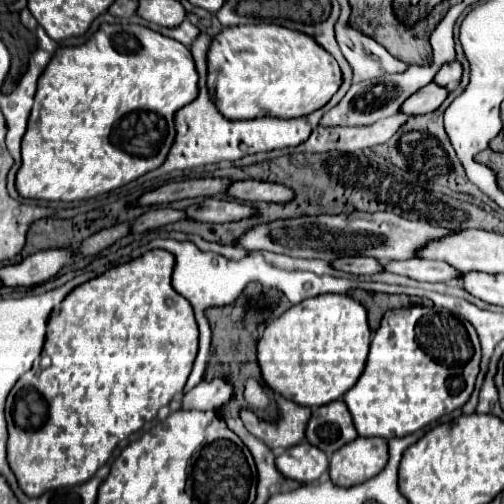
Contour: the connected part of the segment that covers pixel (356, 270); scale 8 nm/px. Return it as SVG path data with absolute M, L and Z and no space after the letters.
M342 257L342 259L330 261L330 265L336 271L352 273L352 275L372 275L372 273L382 271L380 263L376 259L368 259L368 257Z

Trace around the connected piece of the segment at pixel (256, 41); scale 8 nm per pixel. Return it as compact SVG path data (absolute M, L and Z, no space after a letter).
M275 23L257 25L234 25L224 27L208 47L208 93L218 111L228 119L254 119L254 117L304 117L322 105L338 91L342 73L336 59L314 43L312 37L290 31Z

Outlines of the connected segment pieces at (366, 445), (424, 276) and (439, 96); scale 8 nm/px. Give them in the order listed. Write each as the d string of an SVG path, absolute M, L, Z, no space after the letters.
M356 437L330 459L330 481L350 487L376 477L388 463L388 445L380 437Z
M406 259L406 261L388 261L382 265L384 271L406 275L416 281L450 281L460 275L454 267L448 267L440 261L426 261L426 259Z
M428 83L420 91L416 91L416 95L412 95L412 99L406 99L402 103L400 113L424 115L424 113L436 111L440 107L440 103L446 99L446 95L448 95L448 91L444 91L442 87L436 87L436 83Z

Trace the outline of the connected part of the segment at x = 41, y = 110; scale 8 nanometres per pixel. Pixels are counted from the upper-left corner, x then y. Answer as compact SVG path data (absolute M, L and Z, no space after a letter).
M102 23L98 27L98 31L82 45L76 47L60 47L56 49L56 53L52 55L50 63L46 65L46 69L42 71L42 75L38 77L38 87L36 87L36 95L34 95L34 105L28 117L28 127L26 133L22 137L22 165L16 173L16 191L22 197L30 197L30 199L42 199L42 201L82 201L82 199L92 199L98 197L102 193L108 193L112 189L118 189L134 179L138 179L140 175L160 167L168 155L168 149L172 147L174 141L174 113L188 105L192 99L196 99L198 95L198 75L192 63L192 55L188 51L188 47L184 47L182 43L164 37L148 27L136 25L136 23Z

